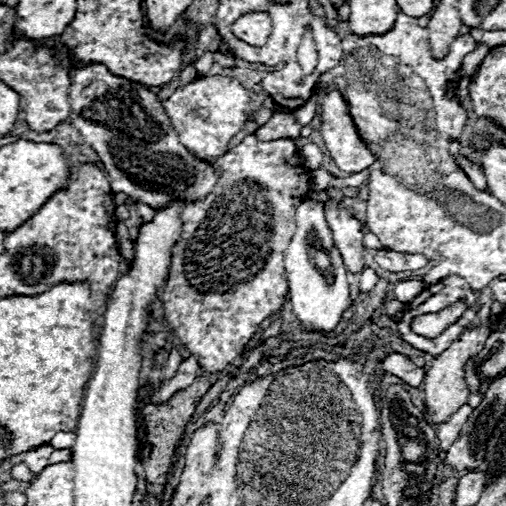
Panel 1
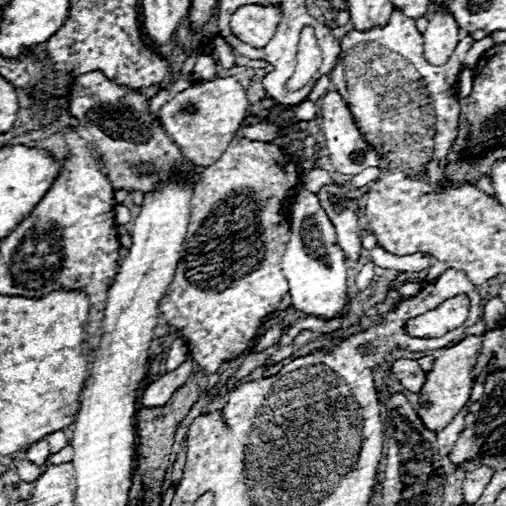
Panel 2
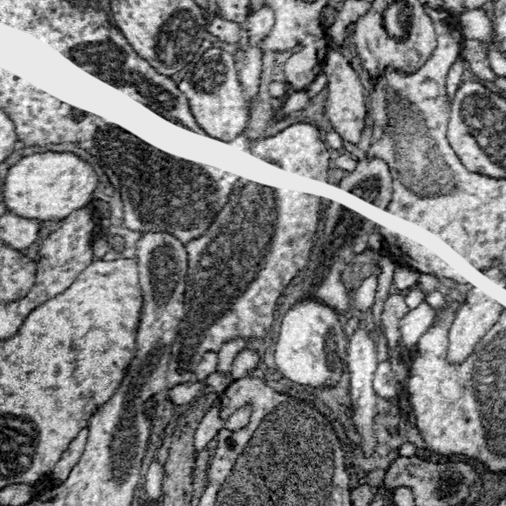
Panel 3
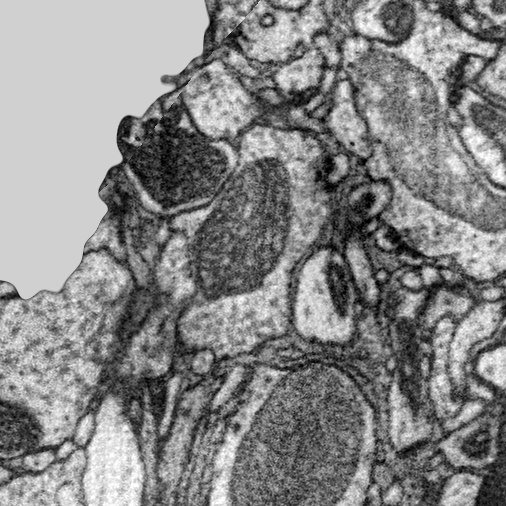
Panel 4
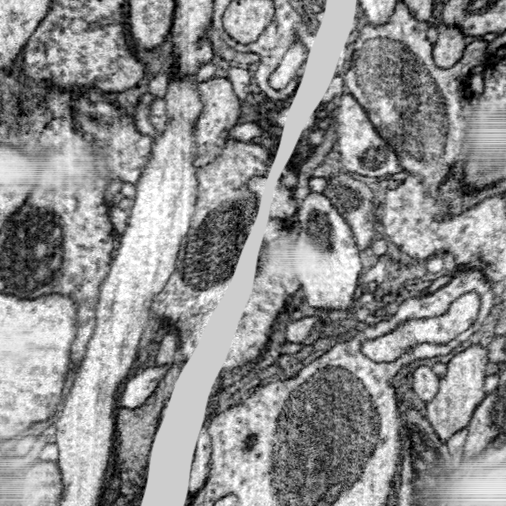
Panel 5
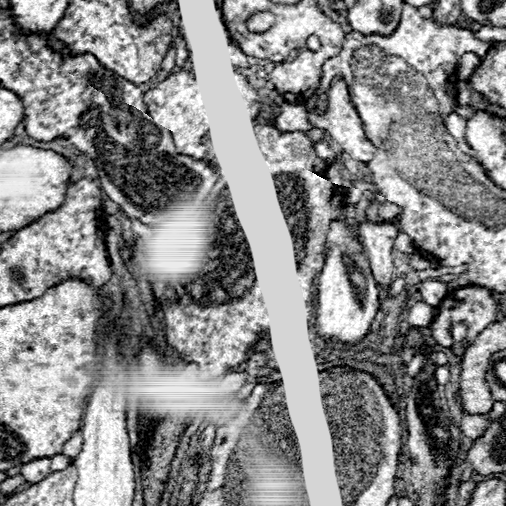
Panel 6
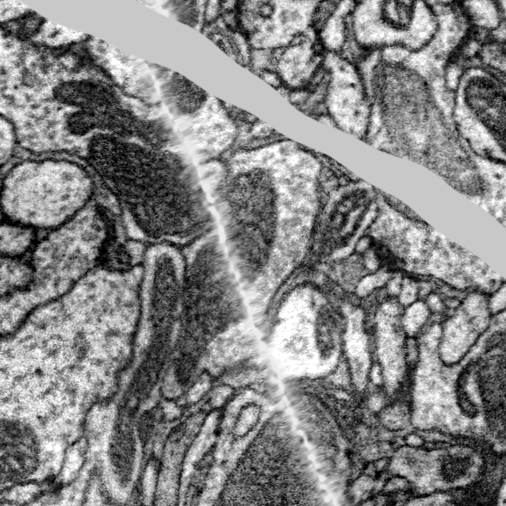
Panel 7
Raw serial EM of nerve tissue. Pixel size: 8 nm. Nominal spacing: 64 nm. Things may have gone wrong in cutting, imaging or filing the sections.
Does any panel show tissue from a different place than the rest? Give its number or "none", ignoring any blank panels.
none

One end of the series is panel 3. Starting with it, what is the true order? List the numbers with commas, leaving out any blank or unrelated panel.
3, 7, 4, 6, 1, 2, 5

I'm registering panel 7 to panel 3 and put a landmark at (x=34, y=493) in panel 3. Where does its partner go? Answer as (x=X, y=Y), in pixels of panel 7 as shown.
(x=38, y=497)

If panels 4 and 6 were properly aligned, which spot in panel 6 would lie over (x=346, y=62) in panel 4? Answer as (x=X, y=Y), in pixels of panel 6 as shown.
(x=342, y=64)

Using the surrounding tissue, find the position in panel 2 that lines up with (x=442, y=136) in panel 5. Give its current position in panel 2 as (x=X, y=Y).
(x=425, y=132)

